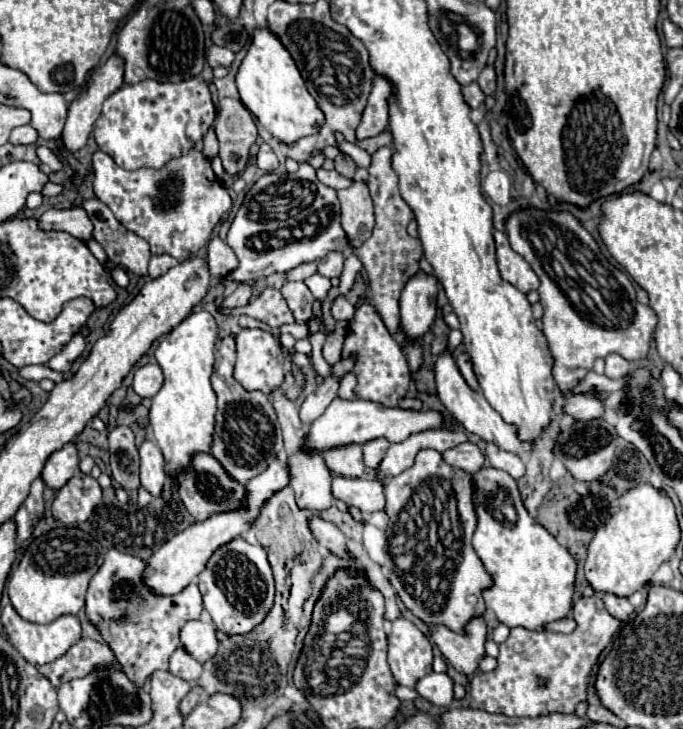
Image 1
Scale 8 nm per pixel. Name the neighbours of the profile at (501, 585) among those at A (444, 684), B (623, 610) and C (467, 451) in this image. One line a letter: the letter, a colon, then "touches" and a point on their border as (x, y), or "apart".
A: apart
B: apart
C: touches (478, 468)

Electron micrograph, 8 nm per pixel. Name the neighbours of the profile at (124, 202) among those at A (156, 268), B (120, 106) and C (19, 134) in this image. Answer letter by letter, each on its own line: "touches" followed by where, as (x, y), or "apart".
A: touches (167, 254)
B: touches (142, 167)
C: apart

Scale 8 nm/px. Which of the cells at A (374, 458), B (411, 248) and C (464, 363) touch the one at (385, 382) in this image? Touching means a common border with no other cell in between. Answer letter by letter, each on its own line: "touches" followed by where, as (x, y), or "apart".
A: apart
B: touches (392, 336)
C: apart

